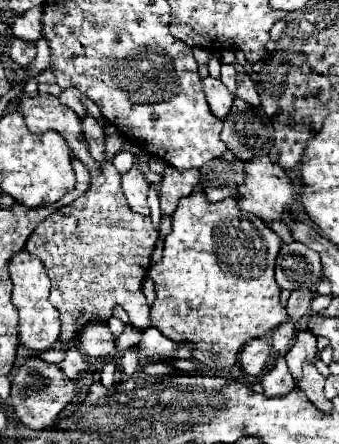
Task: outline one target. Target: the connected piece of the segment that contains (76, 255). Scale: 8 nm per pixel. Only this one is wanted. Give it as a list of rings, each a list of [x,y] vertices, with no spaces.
[[[23,96],[19,110],[27,120],[31,132],[59,132],[69,148],[71,156],[85,162],[91,174],[89,190],[73,204],[55,210],[43,220],[29,236],[25,250],[37,256],[51,278],[49,300],[61,316],[59,342],[71,342],[79,336],[89,322],[107,322],[115,306],[123,306],[137,328],[149,326],[149,306],[141,292],[143,280],[151,266],[151,252],[155,248],[155,226],[149,216],[139,216],[127,208],[121,192],[121,174],[111,162],[95,162],[83,142],[79,116],[63,106],[55,96]]]

